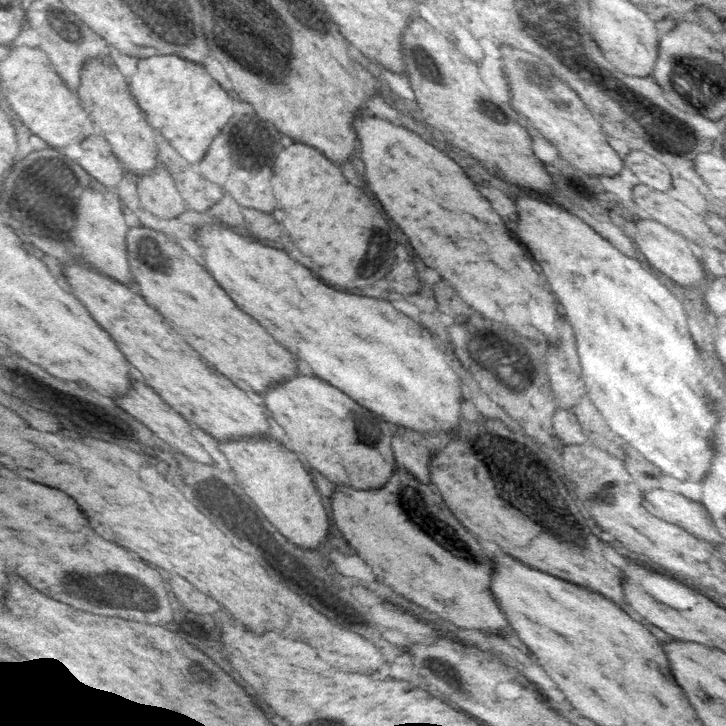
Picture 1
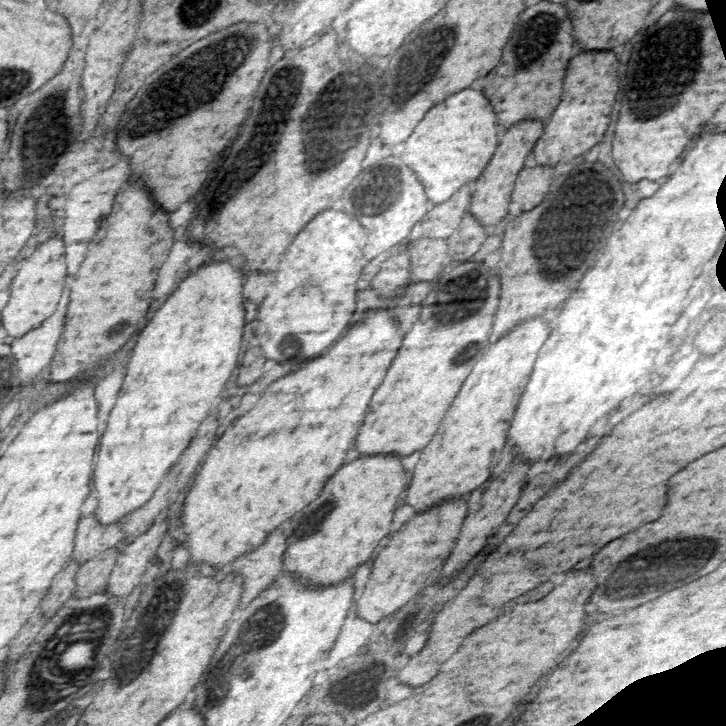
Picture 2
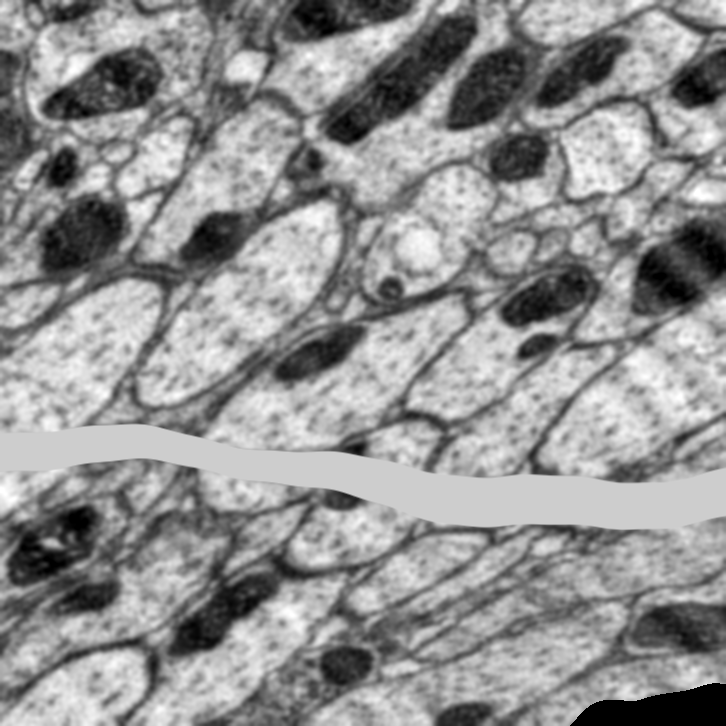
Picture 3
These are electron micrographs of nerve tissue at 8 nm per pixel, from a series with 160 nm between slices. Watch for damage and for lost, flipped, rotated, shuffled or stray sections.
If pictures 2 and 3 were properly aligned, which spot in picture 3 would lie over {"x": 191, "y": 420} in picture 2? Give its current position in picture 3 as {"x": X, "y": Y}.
{"x": 278, "y": 322}

